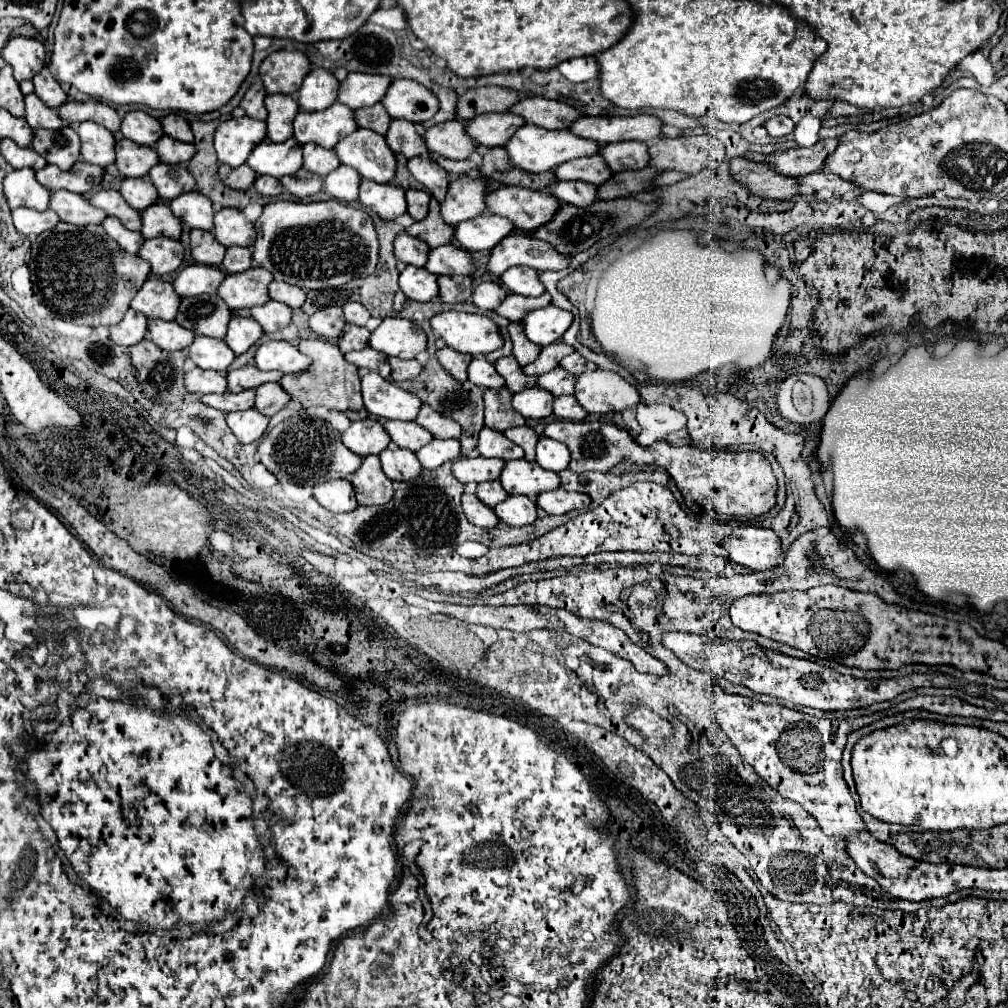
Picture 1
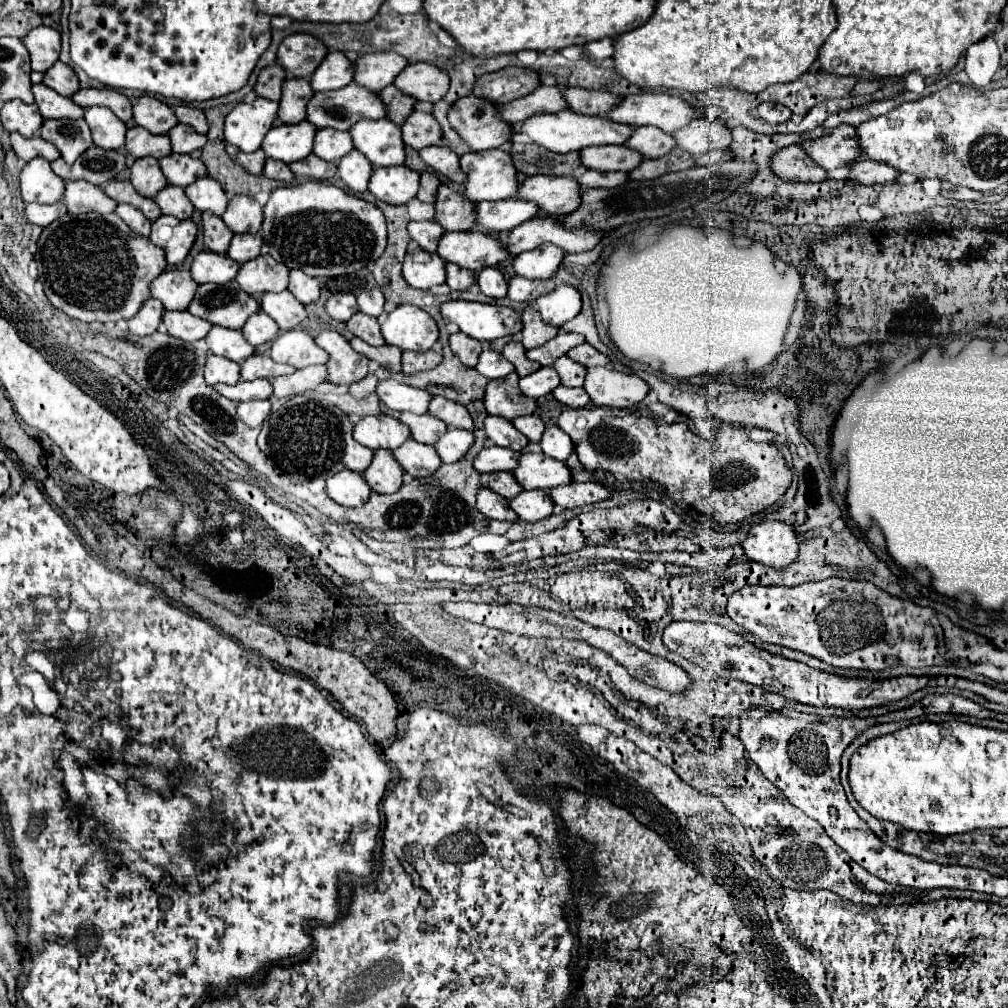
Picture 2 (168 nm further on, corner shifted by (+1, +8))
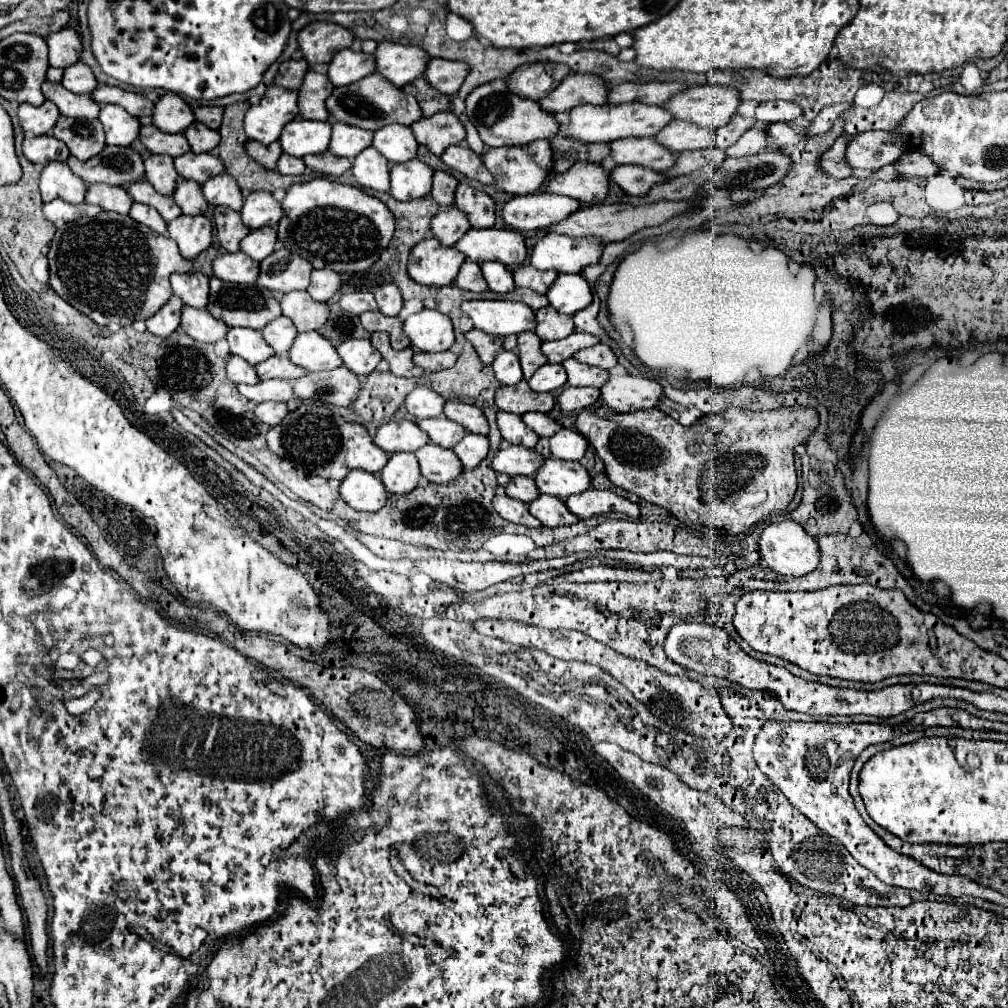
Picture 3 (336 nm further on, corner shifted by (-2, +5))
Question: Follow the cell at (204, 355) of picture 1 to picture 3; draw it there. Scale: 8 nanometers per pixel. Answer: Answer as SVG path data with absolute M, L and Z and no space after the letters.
M233 327L227 333L227 341L229 341L229 347L231 347L231 355L239 355L253 365L257 365L257 363L269 359L271 355L275 355L275 351L265 343L261 331L257 331L257 329Z

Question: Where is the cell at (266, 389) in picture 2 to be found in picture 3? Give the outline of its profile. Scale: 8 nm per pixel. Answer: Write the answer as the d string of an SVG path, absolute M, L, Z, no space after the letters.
M269 379L261 381L257 385L239 385L237 387L241 395L245 395L251 401L263 403L263 401L289 401L293 399L293 385L285 379Z

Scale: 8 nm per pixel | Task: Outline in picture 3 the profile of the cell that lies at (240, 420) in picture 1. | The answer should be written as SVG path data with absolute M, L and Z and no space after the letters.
M269 401L269 403L259 403L259 405L255 405L255 409L253 409L253 413L263 421L263 423L267 423L267 425L277 425L277 423L281 423L283 419L285 419L285 415L287 415L287 403L273 403L273 401Z

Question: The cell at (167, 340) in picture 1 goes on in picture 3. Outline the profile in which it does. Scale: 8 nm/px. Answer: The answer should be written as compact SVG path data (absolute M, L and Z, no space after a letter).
M185 307L183 309L183 317L181 317L181 329L191 335L197 341L203 343L215 343L225 339L229 327L225 323L221 323L219 319L213 319L213 315L209 315L209 311L205 309L193 309L193 307Z

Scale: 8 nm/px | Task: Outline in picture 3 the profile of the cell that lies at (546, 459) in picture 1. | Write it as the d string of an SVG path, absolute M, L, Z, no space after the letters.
M561 429L557 435L551 437L551 453L557 459L579 461L585 455L587 447L589 447L587 439L571 429Z

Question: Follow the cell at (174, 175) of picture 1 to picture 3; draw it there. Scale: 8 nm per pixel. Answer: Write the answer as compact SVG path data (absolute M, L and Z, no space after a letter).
M189 151L175 159L175 169L183 179L205 183L209 177L219 175L225 169L225 165L221 163L221 159L217 159L217 155L211 153L197 155Z

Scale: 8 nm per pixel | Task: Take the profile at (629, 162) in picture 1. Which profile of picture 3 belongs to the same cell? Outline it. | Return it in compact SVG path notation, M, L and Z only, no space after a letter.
M681 119L671 121L665 129L657 135L657 141L671 151L685 151L685 149L703 149L715 145L715 131L709 127L697 127L695 123L681 123Z

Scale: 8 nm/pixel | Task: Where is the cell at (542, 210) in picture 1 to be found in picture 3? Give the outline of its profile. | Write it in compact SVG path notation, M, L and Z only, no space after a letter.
M575 163L565 175L555 175L547 183L547 191L569 195L583 205L599 205L609 193L609 171L601 163Z

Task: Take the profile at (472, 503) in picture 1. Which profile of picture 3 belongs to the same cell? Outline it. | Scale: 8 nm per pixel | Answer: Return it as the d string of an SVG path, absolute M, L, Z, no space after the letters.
M497 495L493 499L493 507L495 507L495 511L503 519L507 519L511 523L521 523L521 525L527 525L527 527L539 527L541 525L539 519L535 519L533 515L529 515L529 507L523 501L511 499L507 495Z

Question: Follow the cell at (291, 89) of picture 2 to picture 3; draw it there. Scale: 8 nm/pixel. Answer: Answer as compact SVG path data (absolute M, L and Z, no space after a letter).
M309 71L305 75L303 87L299 89L299 115L303 119L327 121L329 111L325 111L325 99L333 93L333 83L327 75Z

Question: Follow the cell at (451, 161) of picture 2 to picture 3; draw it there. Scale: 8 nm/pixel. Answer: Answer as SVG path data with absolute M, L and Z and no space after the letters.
M451 145L445 149L445 153L441 155L441 159L461 171L463 175L477 179L481 183L493 183L493 175L489 175L489 171L485 171L485 163L481 163L481 155L471 151L467 145Z

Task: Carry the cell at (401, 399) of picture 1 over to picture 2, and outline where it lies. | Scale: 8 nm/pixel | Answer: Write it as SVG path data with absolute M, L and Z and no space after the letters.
M380 380L376 384L376 396L386 408L394 412L412 412L412 414L426 414L428 404L432 400L432 396L426 390L400 384L396 380Z

